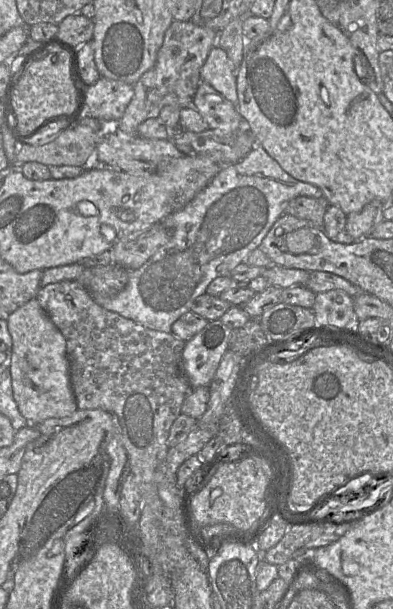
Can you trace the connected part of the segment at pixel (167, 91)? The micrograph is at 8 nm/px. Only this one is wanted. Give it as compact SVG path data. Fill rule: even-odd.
M174 21L167 29L155 65L145 72L134 85L134 95L123 116L117 122L117 130L137 135L139 125L150 118L158 118L164 106L175 105L181 109L191 107L197 89L202 82L200 71L211 49L217 44L219 33L199 27L191 21Z

